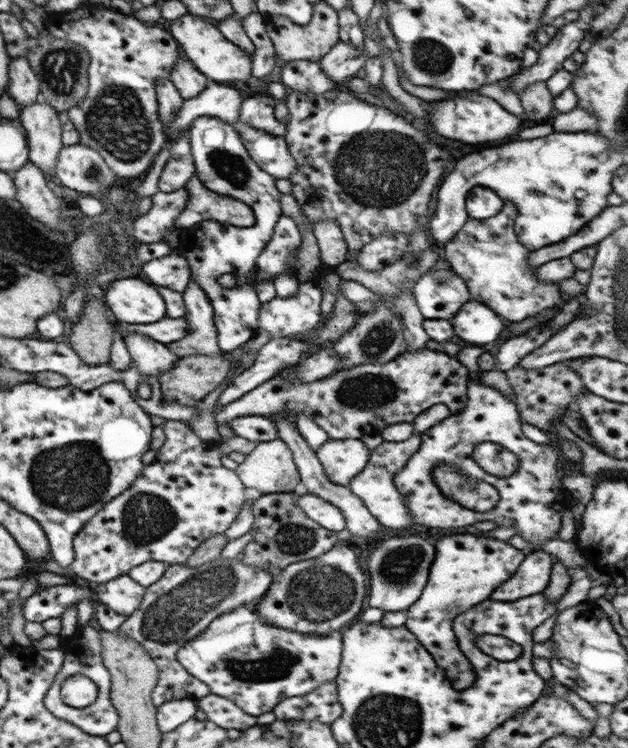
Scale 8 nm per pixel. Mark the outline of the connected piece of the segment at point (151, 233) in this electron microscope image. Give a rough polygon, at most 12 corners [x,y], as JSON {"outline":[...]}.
{"outline":[[187,190],[158,191],[135,219],[132,236],[146,244],[178,230]]}

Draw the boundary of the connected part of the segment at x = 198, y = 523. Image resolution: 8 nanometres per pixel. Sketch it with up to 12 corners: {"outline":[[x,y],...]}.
{"outline":[[184,421],[133,486],[33,567],[108,582],[185,564],[246,502]]}

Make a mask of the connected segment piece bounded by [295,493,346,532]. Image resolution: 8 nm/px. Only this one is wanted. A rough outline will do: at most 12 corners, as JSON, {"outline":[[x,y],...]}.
{"outline":[[311,493],[295,503],[332,532],[346,528],[342,511]]}

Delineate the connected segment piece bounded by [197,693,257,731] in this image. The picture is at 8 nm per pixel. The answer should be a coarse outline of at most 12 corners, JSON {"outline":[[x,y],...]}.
{"outline":[[210,693],[197,705],[207,719],[225,731],[243,731],[256,716],[235,702]]}

